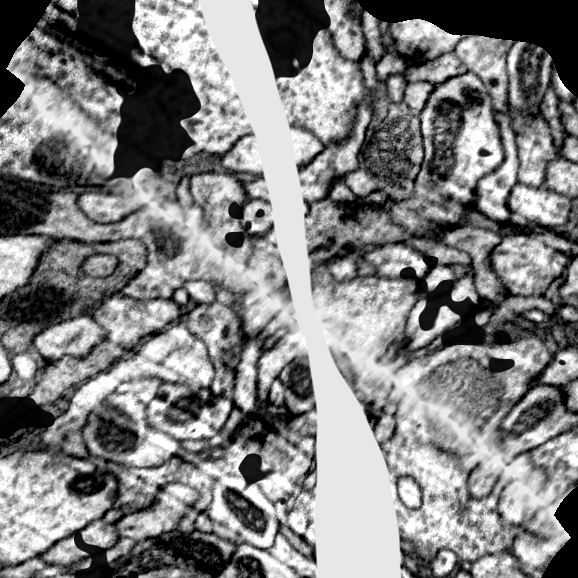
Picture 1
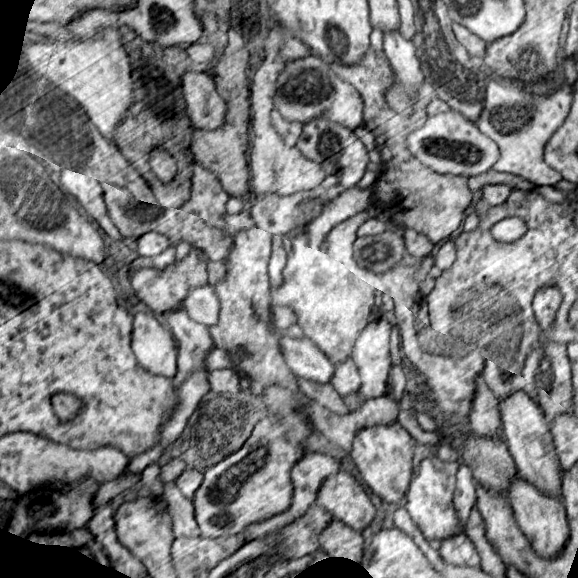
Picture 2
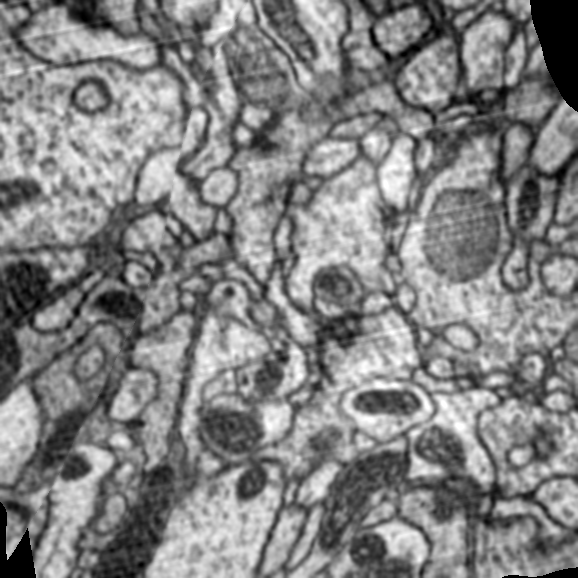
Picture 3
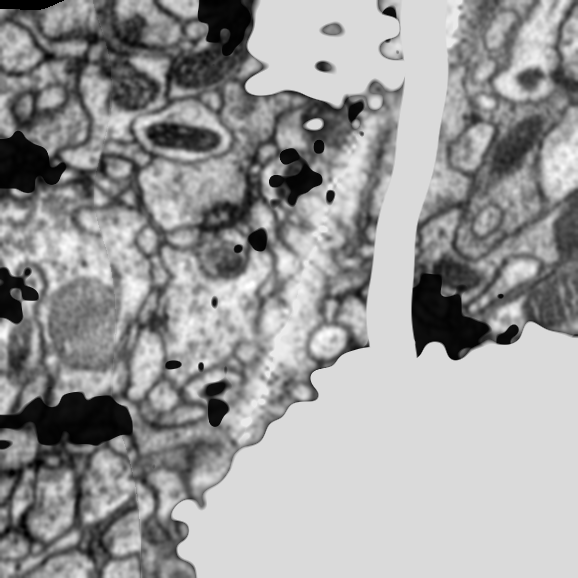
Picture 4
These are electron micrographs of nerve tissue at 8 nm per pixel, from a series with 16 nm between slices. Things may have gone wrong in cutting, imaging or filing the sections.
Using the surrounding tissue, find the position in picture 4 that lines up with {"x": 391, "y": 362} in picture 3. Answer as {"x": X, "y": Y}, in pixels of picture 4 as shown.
{"x": 173, "y": 176}

